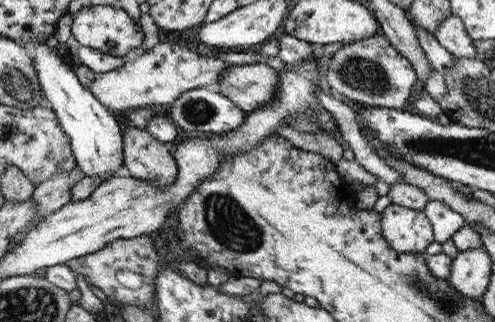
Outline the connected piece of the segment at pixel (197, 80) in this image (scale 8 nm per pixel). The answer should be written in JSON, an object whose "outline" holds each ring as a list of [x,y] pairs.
{"outline":[[[161,43],[123,67],[99,75],[89,90],[106,108],[122,118],[122,111],[150,105],[171,105],[182,93],[190,89],[204,88],[219,82],[221,75],[231,65],[210,54],[198,55],[183,49],[181,45]]]}

